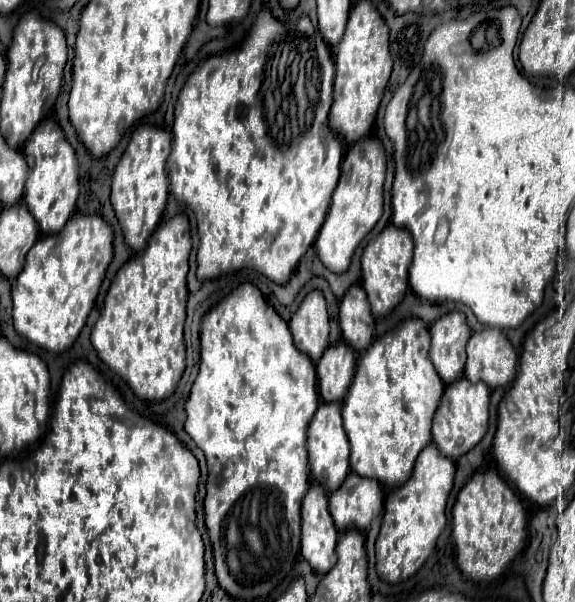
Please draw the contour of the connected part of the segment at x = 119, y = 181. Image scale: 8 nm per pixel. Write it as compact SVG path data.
M152 125L138 127L132 133L132 139L112 175L110 201L116 211L118 223L122 227L124 241L128 247L132 247L134 253L146 249L146 241L150 239L150 233L154 233L154 229L162 221L162 213L168 199L166 159L170 155L170 145L172 145L170 131Z

